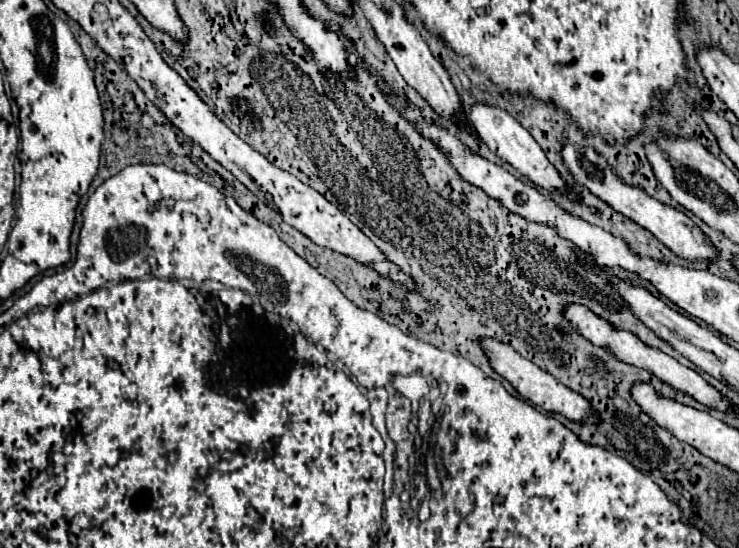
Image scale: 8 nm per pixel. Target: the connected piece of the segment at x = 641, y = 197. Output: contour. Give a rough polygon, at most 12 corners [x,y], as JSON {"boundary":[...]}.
{"boundary":[[564,144],[580,186],[686,260],[716,256],[684,212],[624,184],[594,148]]}

